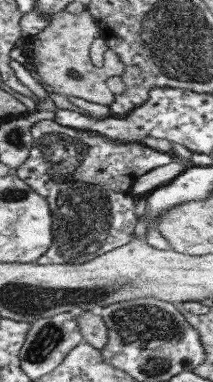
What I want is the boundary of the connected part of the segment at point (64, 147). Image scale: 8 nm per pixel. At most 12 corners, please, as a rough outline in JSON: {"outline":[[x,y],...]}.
{"outline":[[34,123],[17,177],[47,199],[36,263],[86,263],[132,240],[144,143]]}

